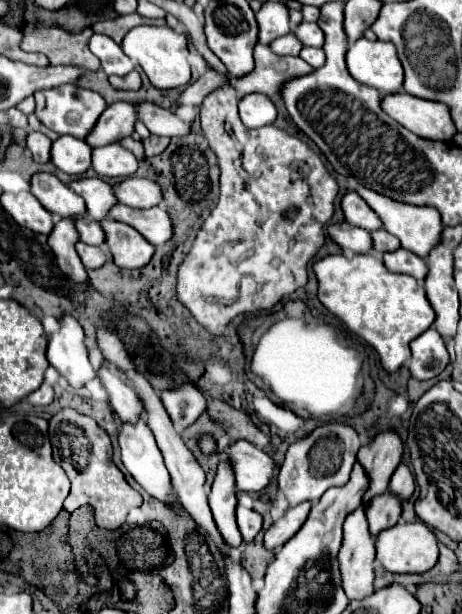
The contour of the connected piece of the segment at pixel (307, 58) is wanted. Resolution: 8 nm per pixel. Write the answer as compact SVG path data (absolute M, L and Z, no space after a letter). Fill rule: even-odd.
M302 48L300 58L304 62L308 62L312 68L320 68L326 62L326 56L324 56L324 50L322 48Z

